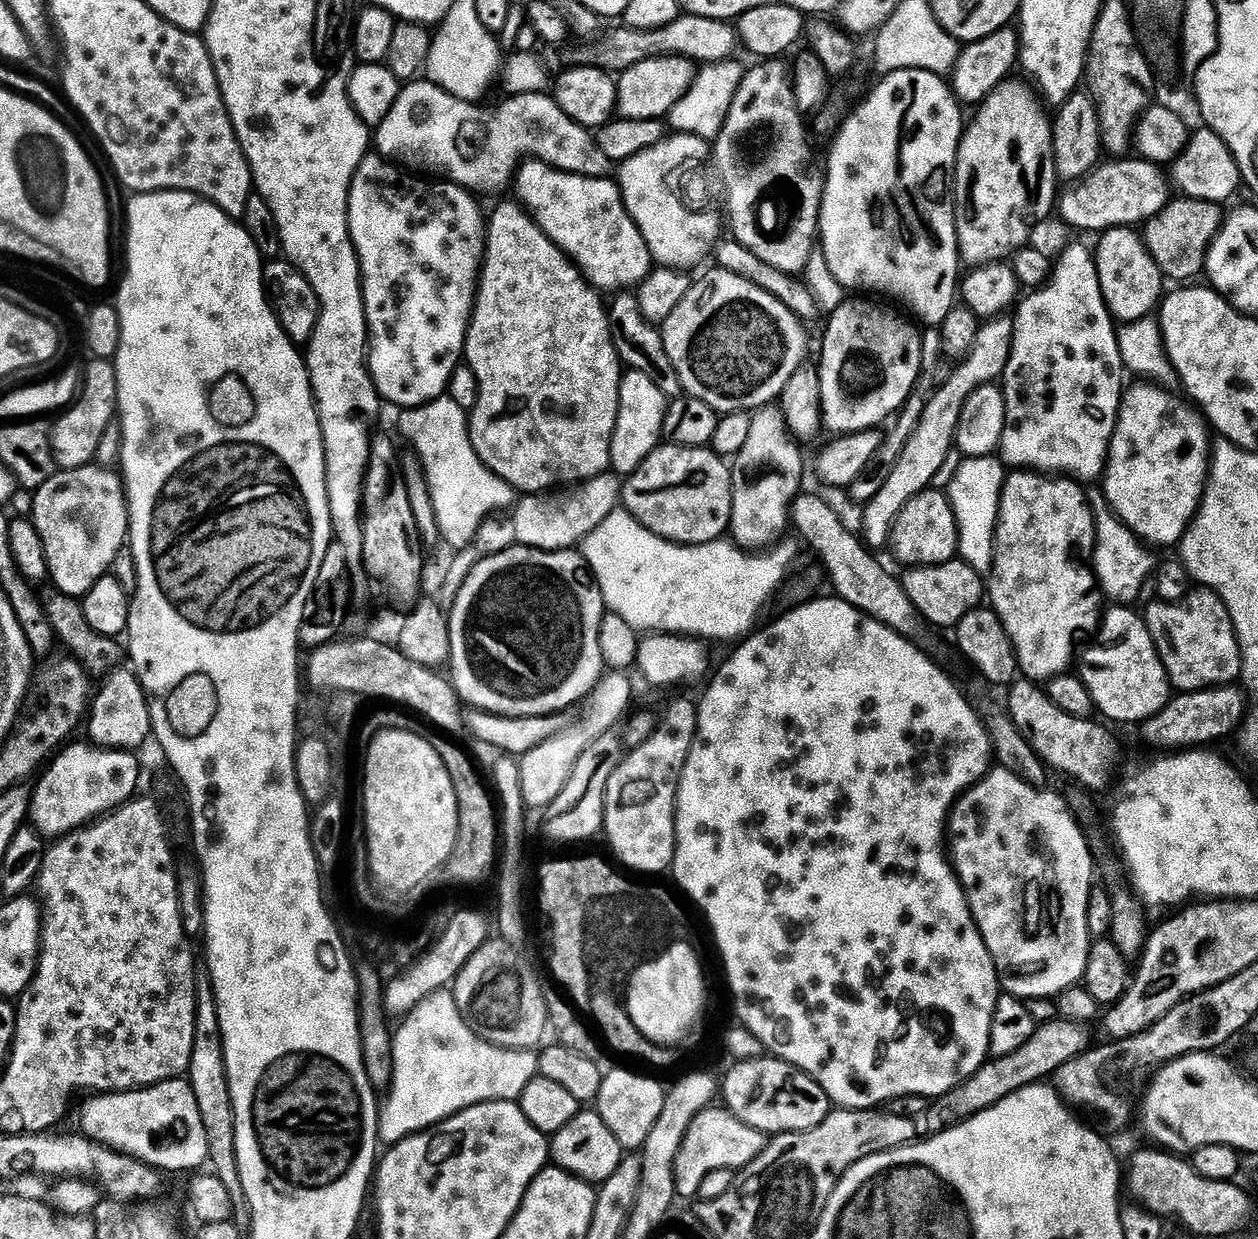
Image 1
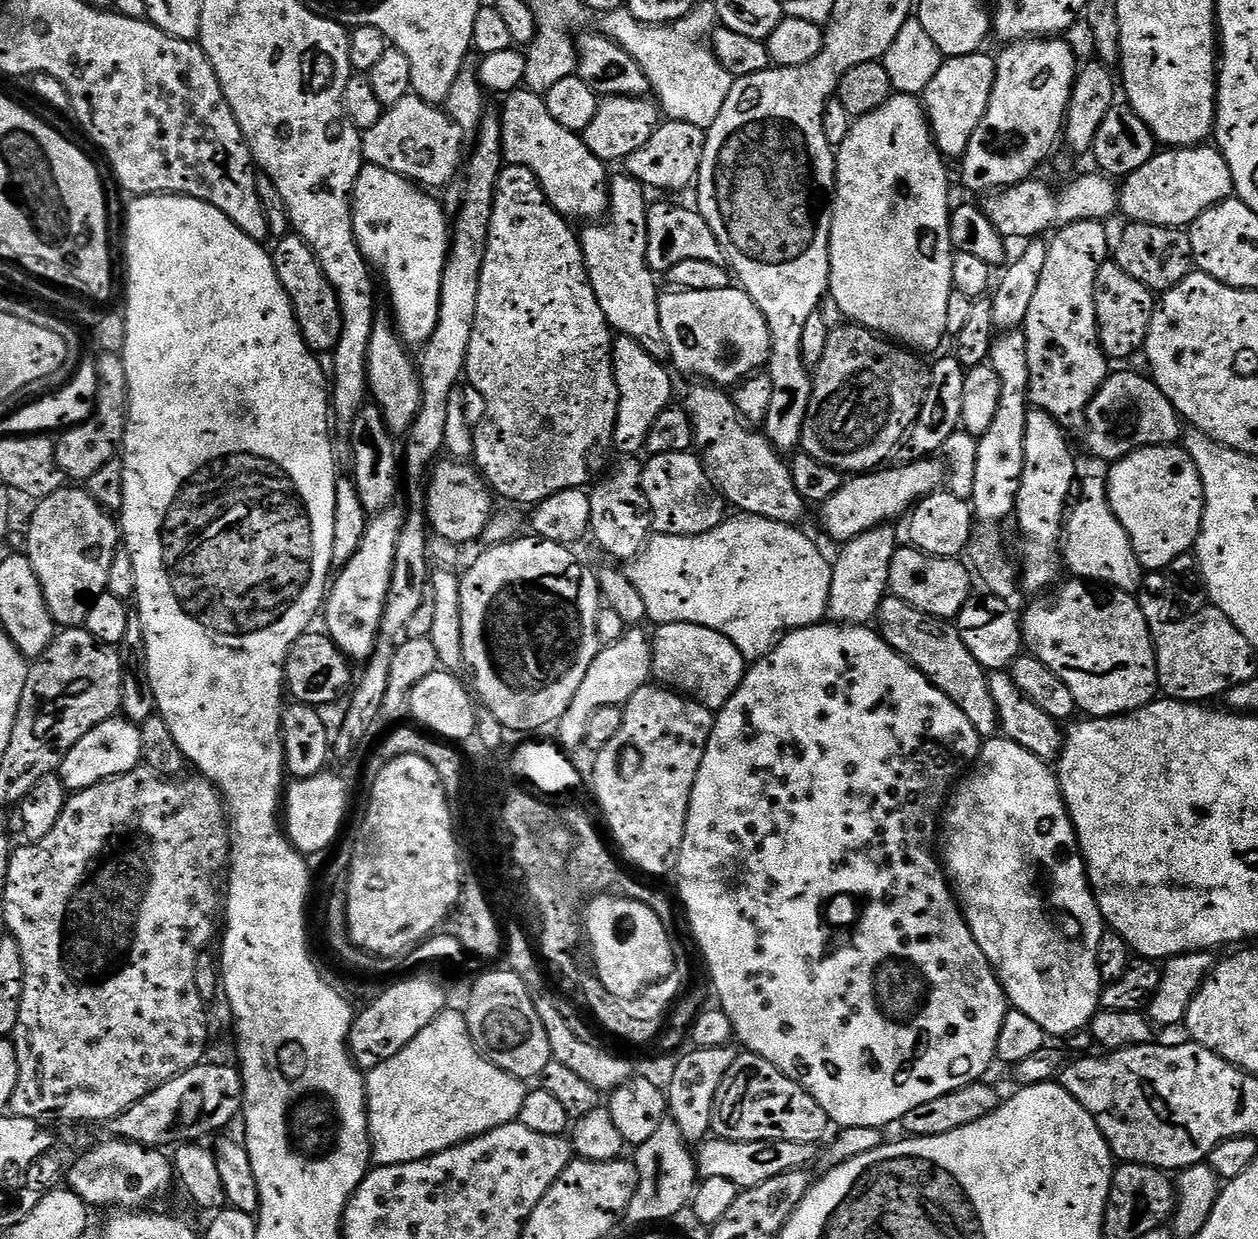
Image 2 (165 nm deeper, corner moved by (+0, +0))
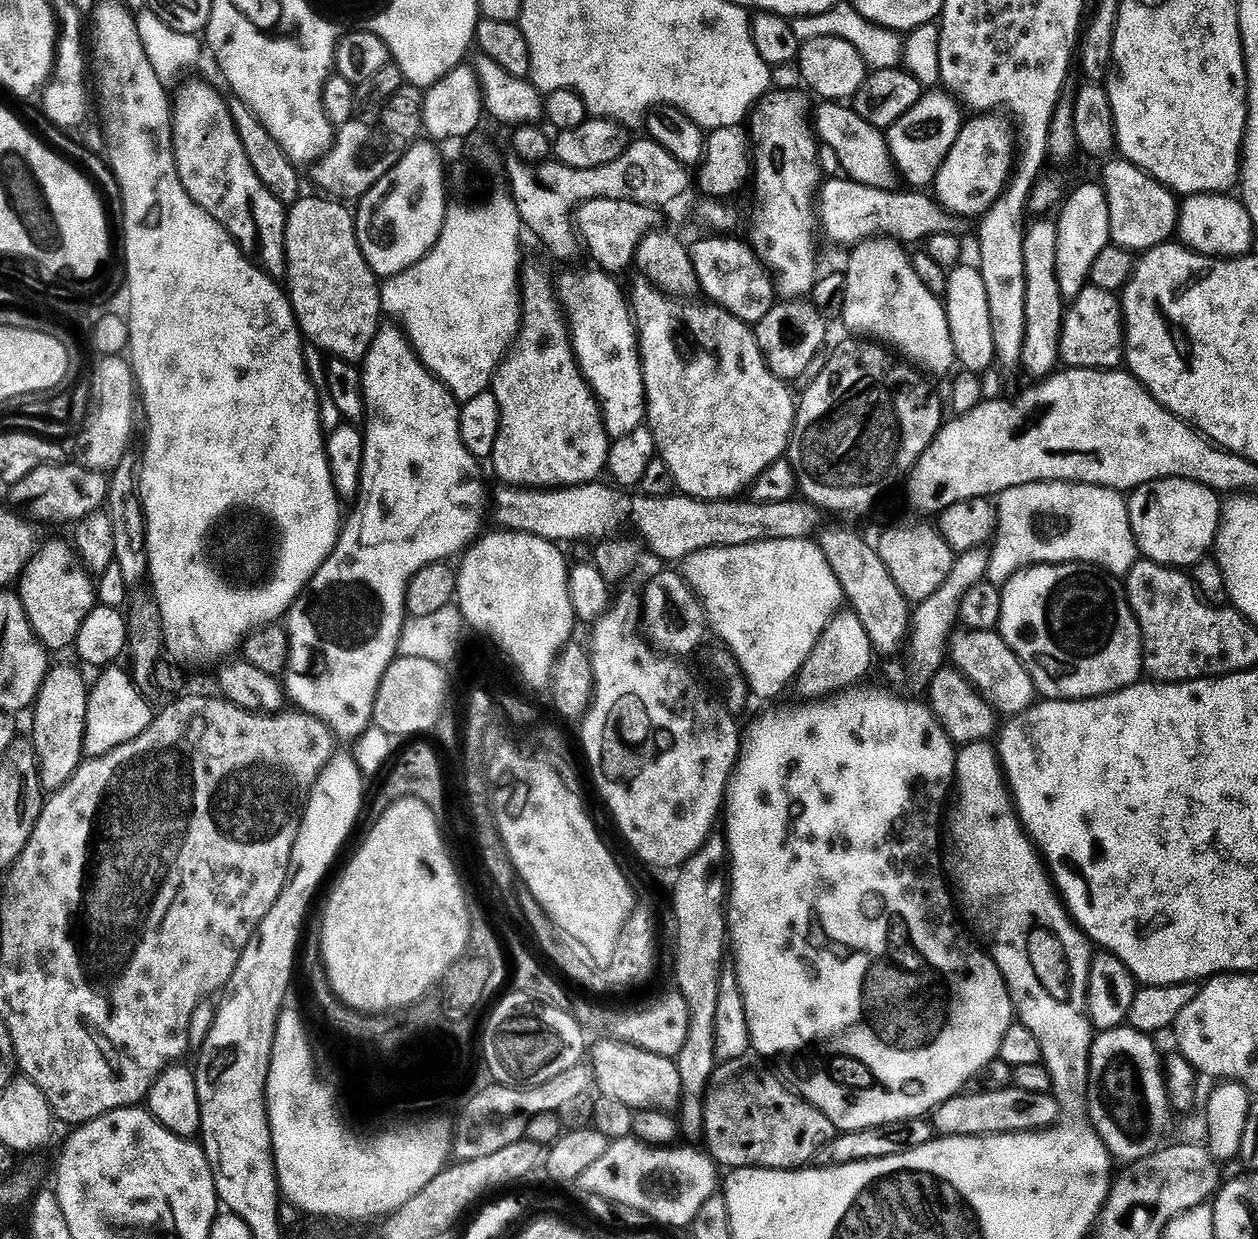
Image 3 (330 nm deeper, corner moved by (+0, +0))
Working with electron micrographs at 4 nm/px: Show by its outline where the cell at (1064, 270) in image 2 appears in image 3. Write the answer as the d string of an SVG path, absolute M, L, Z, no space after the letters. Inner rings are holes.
M1099 183L1084 184L1067 193L1059 209L1060 220L1055 221L1058 230L1058 286L1065 298L1074 298L1089 287L1094 258L1110 246L1110 212L1107 194Z

